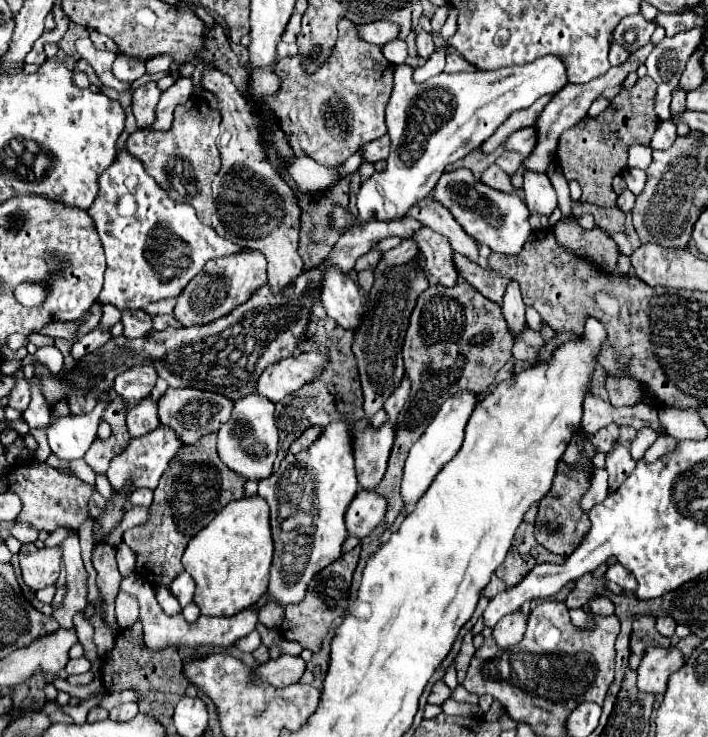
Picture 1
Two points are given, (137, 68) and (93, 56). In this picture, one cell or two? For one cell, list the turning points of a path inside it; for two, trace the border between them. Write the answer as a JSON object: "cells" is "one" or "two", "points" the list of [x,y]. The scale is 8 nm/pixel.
{"cells":"two","points":[[117,53],[115,62],[112,66],[113,75],[119,81],[125,82],[126,84],[130,84]]}

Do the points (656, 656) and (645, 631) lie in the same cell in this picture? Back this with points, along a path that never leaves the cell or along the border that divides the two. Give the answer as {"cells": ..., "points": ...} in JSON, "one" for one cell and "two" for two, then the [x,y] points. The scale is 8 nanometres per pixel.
{"cells":"two","points":[[637,670],[639,668],[641,659],[645,656],[646,650],[649,647],[667,648],[671,646]]}

